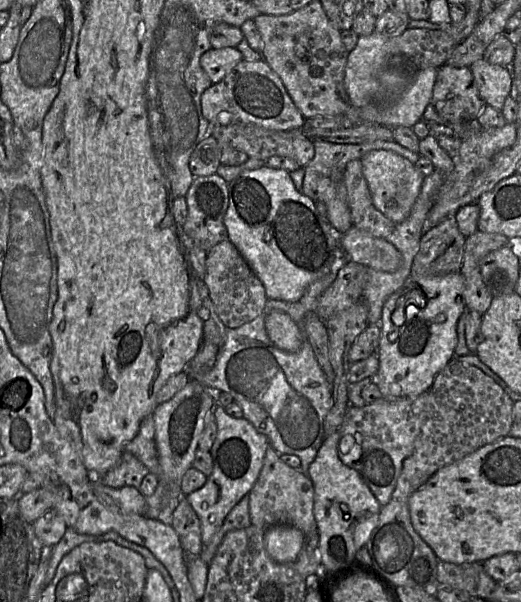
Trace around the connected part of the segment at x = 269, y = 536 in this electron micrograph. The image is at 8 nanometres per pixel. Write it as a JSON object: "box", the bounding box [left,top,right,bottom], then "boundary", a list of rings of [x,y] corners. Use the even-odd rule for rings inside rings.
{"box":[264,524,305,563],"boundary":[[[285,524],[271,526],[264,533],[265,549],[268,555],[278,563],[294,563],[304,540],[305,535],[302,531]]]}

